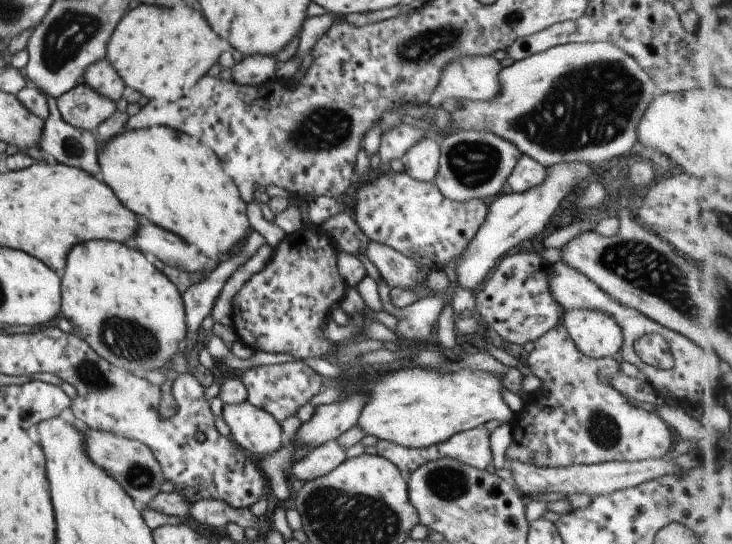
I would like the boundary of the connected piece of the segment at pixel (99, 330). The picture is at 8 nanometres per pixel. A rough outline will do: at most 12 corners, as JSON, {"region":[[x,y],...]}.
{"region":[[137,250],[67,254],[60,316],[137,376],[185,340],[177,288]]}

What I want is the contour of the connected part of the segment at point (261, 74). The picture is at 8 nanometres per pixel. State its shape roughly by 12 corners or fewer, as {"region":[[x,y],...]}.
{"region":[[275,55],[245,56],[231,68],[242,85],[274,76]]}

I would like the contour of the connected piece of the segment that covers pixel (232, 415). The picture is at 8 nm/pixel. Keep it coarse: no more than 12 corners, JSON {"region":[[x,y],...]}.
{"region":[[247,399],[223,405],[230,441],[255,457],[285,440]]}

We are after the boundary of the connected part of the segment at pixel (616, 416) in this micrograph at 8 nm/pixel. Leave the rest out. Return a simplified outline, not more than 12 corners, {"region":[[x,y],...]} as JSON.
{"region":[[560,322],[522,362],[505,465],[659,459],[676,439]]}

